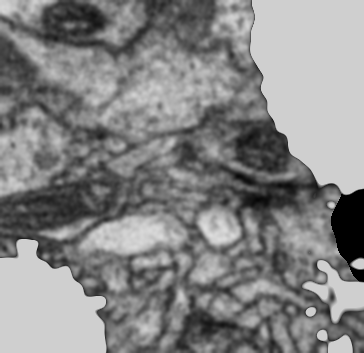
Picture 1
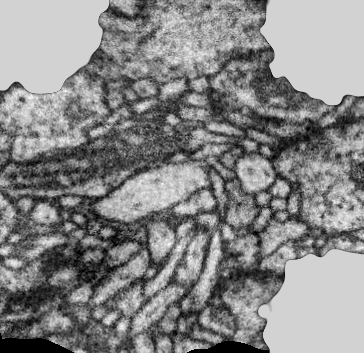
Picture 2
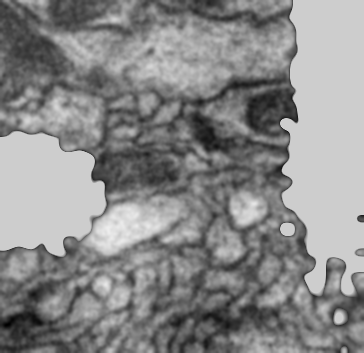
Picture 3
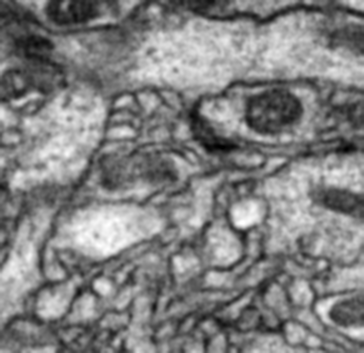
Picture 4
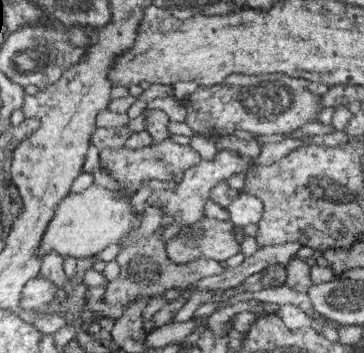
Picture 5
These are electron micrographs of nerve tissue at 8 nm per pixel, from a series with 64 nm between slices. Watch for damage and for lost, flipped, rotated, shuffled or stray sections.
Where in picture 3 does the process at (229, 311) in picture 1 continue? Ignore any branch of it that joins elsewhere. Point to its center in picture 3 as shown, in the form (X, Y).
(232, 281)

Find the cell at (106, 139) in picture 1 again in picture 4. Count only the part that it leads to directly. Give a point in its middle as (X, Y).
(150, 101)

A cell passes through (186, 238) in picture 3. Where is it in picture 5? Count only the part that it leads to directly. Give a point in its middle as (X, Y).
(186, 207)

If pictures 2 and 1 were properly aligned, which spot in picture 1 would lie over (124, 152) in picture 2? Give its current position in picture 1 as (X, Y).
(90, 201)

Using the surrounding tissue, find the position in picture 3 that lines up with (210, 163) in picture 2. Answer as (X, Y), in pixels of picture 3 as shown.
(198, 194)

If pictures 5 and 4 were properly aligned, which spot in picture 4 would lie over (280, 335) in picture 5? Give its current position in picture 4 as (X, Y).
(283, 352)

